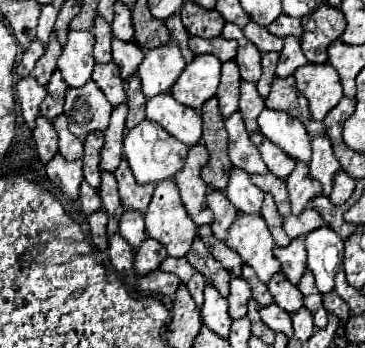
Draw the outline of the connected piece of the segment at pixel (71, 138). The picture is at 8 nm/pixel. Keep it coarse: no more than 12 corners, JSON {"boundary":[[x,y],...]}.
{"boundary":[[67,117],[53,123],[59,135],[59,153],[67,161],[85,155],[83,141],[67,129]]}

